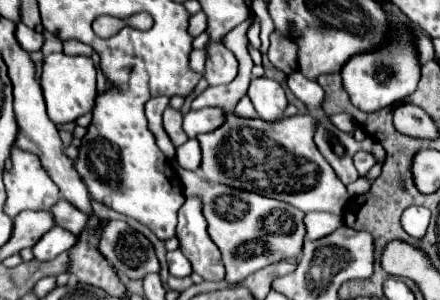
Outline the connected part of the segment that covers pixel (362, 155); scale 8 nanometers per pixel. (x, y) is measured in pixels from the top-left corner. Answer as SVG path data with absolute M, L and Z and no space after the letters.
M356 152L354 154L354 166L360 172L360 176L364 176L374 164L376 164L376 160L372 158L372 154L368 154L368 152Z

